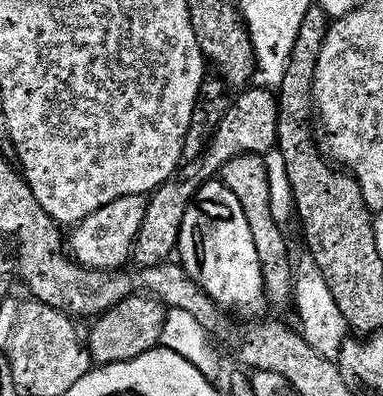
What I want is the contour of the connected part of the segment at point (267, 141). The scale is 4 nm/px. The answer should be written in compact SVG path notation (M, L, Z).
M249 85L238 90L230 98L229 107L223 113L215 133L209 138L209 144L196 160L198 179L189 175L186 179L170 178L154 189L148 196L146 212L143 214L142 225L134 238L132 262L138 268L154 267L156 263L166 262L177 250L179 229L183 225L183 213L187 213L187 205L196 193L199 180L212 179L220 172L227 160L237 155L268 156L277 146L277 96L268 87Z

